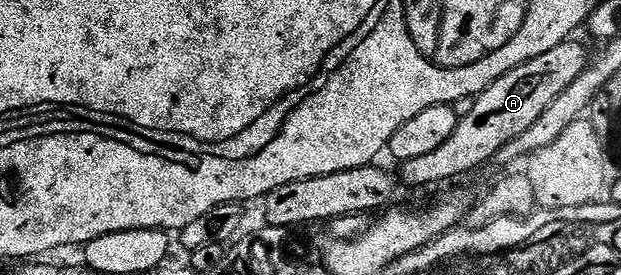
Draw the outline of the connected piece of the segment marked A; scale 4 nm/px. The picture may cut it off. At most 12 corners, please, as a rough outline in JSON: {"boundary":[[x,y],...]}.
{"boundary":[[570,39],[505,73],[449,141],[402,160],[411,187],[486,168],[581,73]]}

